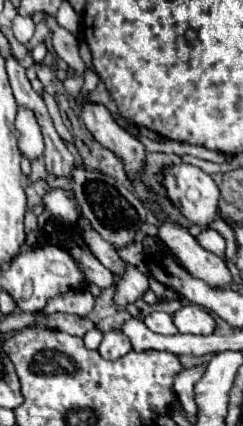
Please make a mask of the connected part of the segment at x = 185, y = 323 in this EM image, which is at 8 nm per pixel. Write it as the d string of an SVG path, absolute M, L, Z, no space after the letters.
M183 305L173 313L173 323L179 333L191 335L211 335L215 331L213 317L199 305Z

